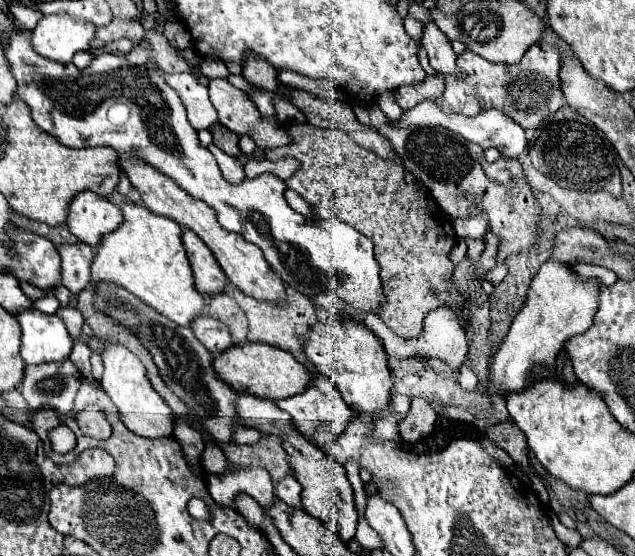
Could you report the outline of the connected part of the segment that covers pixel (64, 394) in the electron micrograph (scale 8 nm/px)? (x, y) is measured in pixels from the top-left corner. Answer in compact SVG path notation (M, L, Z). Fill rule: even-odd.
M70 359L62 363L28 365L22 379L22 395L30 409L54 409L60 415L72 411L78 391L78 369Z

